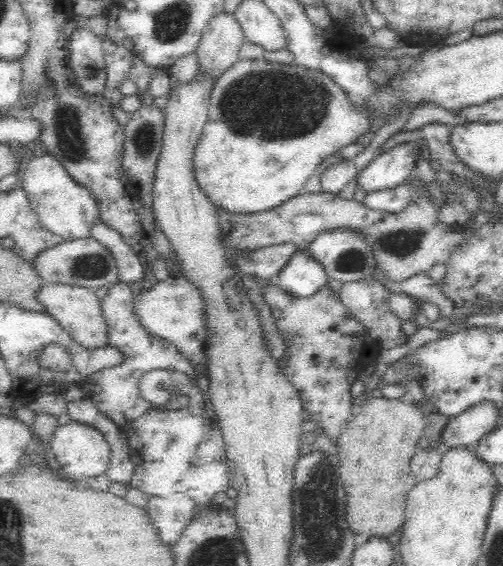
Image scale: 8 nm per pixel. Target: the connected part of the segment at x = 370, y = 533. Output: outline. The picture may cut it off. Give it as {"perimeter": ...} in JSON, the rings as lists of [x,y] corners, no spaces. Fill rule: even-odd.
{"perimeter":[[[385,396],[370,397],[356,408],[351,419],[343,427],[336,442],[335,451],[340,455],[340,480],[345,490],[345,521],[356,546],[363,545],[372,537],[388,538],[405,521],[405,500],[408,491],[415,485],[409,469],[410,457],[415,453],[423,433],[425,420],[421,412],[408,403],[408,399],[388,399]]]}

